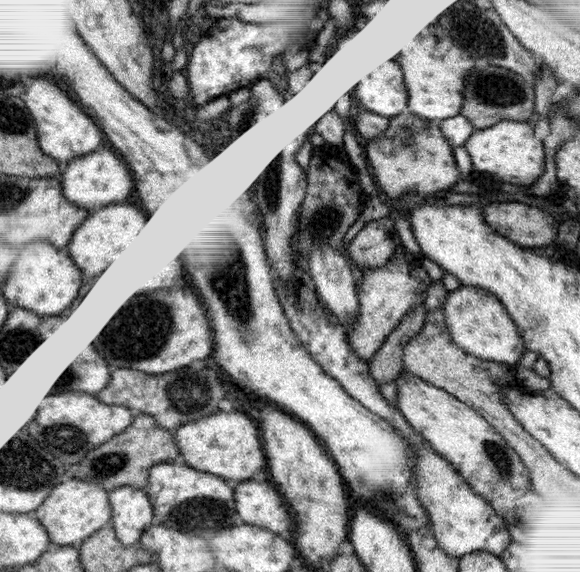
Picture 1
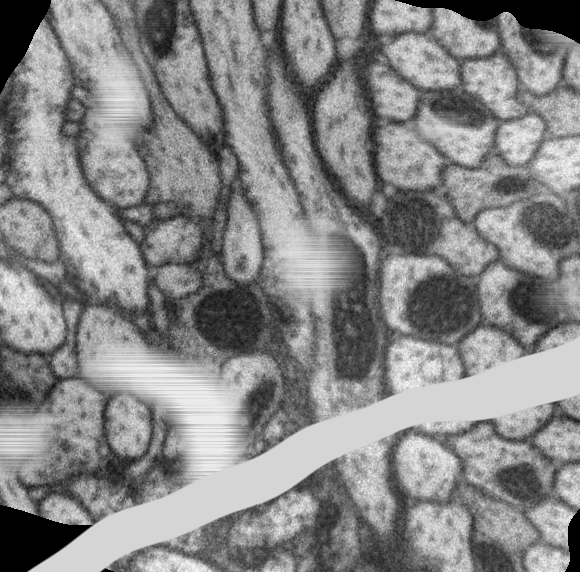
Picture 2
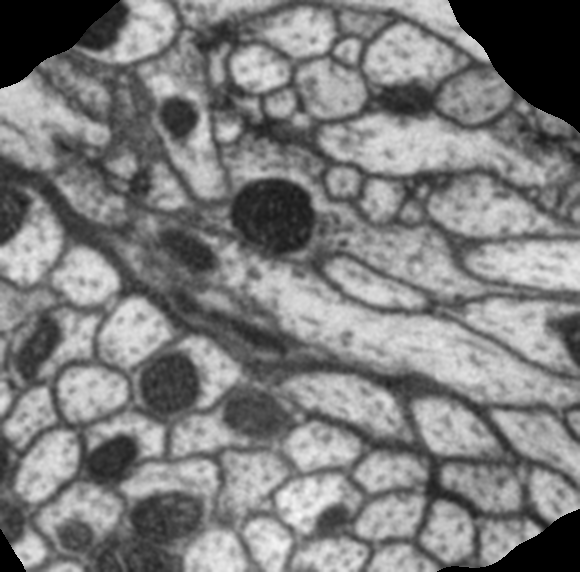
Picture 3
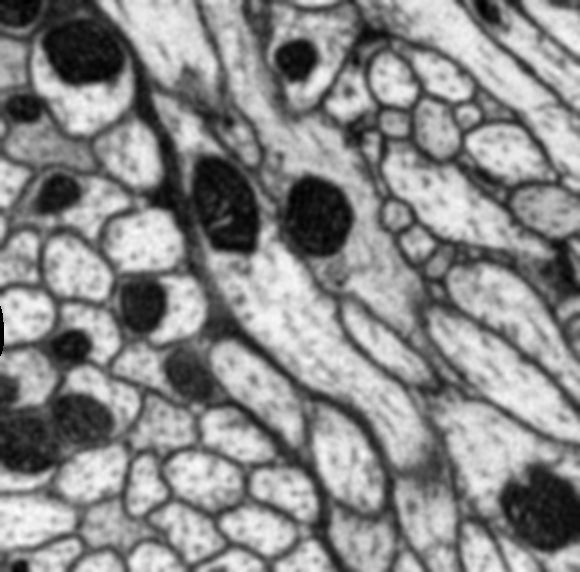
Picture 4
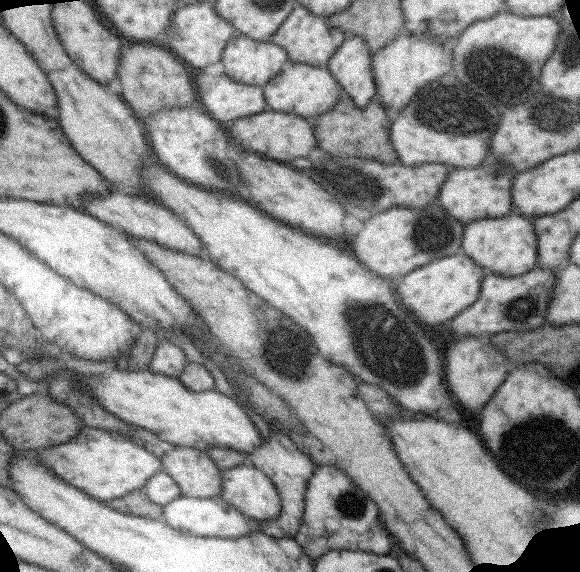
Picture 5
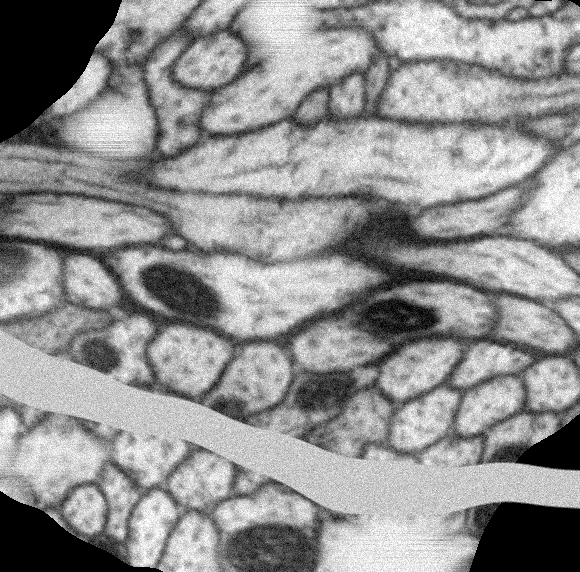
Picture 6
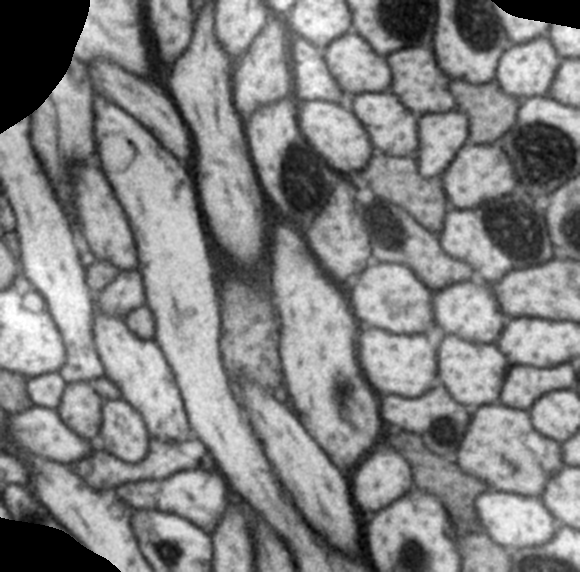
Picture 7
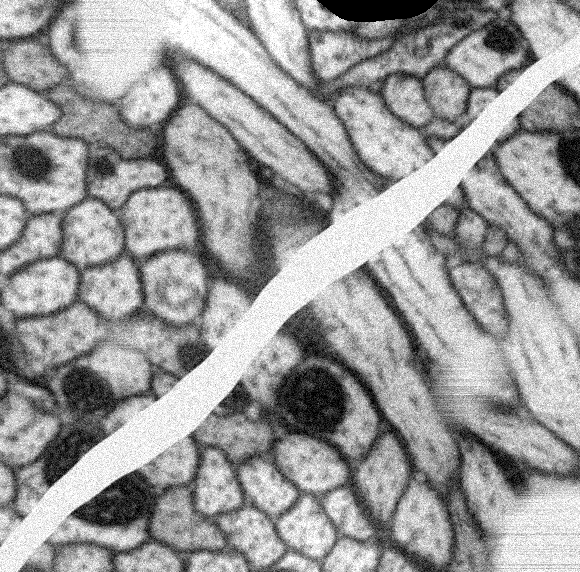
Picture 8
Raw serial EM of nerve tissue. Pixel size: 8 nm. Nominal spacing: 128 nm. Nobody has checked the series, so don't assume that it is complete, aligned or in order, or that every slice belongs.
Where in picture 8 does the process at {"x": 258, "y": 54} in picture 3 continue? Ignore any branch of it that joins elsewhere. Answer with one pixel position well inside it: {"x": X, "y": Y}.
{"x": 406, "y": 95}

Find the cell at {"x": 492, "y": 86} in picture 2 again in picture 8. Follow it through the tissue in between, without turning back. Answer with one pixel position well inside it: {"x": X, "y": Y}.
{"x": 256, "y": 535}

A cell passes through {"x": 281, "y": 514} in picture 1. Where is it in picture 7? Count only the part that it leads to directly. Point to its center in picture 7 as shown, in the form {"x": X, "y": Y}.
{"x": 312, "y": 80}

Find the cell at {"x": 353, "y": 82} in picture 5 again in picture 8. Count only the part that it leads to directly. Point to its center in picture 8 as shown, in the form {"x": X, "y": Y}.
{"x": 221, "y": 490}

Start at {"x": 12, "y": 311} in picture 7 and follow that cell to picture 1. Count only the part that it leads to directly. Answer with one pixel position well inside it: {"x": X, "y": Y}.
{"x": 505, "y": 151}

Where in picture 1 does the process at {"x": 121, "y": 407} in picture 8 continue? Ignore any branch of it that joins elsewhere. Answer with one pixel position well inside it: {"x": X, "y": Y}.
{"x": 78, "y": 508}

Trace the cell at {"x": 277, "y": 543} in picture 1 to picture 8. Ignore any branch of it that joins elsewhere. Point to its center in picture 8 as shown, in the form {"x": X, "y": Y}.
{"x": 306, "y": 527}

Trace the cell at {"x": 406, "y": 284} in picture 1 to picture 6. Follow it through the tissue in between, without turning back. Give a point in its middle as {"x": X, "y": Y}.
{"x": 347, "y": 96}

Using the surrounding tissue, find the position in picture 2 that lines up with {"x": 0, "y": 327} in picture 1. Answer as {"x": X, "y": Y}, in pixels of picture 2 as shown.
{"x": 558, "y": 334}

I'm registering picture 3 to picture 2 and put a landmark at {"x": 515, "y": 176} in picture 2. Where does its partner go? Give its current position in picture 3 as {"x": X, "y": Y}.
{"x": 225, "y": 528}

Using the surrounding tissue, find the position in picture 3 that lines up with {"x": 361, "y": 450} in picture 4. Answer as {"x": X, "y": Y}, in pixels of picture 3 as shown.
{"x": 440, "y": 392}

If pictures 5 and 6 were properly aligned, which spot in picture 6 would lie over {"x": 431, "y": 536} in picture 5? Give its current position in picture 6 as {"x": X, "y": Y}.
{"x": 33, "y": 169}

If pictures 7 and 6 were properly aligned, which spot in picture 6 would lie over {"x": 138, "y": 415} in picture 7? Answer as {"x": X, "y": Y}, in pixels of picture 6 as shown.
{"x": 232, "y": 71}

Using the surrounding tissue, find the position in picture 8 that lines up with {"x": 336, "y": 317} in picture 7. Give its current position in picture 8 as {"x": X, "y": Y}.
{"x": 215, "y": 249}

